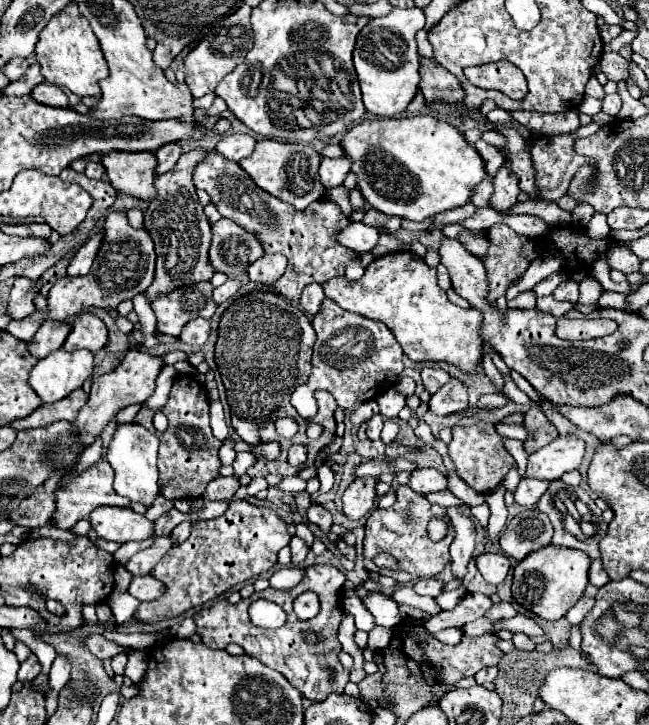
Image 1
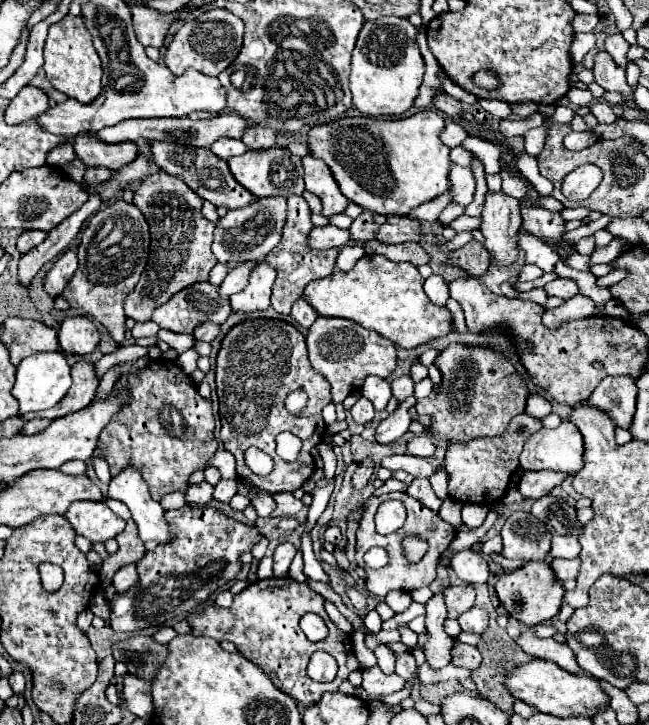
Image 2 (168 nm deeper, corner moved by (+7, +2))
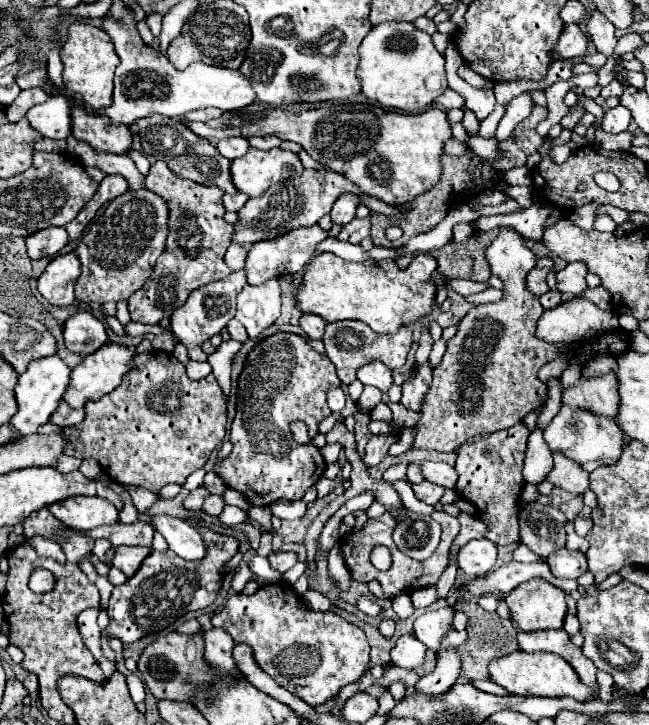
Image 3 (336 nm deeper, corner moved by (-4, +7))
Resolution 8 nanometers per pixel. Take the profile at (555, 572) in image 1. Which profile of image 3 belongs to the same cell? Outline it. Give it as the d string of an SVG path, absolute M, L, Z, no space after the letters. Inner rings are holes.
M532 579L506 595L510 619L518 631L560 629L566 615L566 593L546 581Z

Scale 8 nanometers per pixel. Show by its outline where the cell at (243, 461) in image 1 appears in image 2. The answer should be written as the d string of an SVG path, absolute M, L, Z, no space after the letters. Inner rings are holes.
M219 480L215 486L215 500L229 502L237 494L237 482L235 480Z

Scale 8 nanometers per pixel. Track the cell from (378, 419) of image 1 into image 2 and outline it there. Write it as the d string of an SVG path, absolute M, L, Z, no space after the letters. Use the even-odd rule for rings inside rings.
M363 396L357 400L357 404L351 408L351 416L357 424L369 424L375 416L375 410L373 410L373 404L369 404L369 400L365 400Z

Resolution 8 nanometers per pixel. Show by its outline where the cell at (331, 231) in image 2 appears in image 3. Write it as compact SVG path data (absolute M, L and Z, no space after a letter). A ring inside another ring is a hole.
M318 225L312 227L298 227L292 229L276 239L264 239L260 243L254 243L248 251L246 259L246 275L250 285L260 285L266 283L272 277L282 277L282 275L298 275L304 271L304 267L316 257L316 245L328 237L326 231L322 231Z

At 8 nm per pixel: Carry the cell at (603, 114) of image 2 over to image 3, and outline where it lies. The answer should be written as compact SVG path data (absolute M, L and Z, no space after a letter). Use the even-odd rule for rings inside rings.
M618 105L618 107L610 109L610 111L606 111L604 121L602 121L602 131L606 131L606 133L622 133L622 131L628 129L630 121L632 121L632 117L628 115L628 109Z

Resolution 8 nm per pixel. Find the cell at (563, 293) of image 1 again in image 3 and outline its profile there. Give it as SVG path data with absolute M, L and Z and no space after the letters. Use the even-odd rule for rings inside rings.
M568 263L562 271L556 273L558 279L558 291L566 297L574 297L584 291L586 285L586 267L582 263Z

